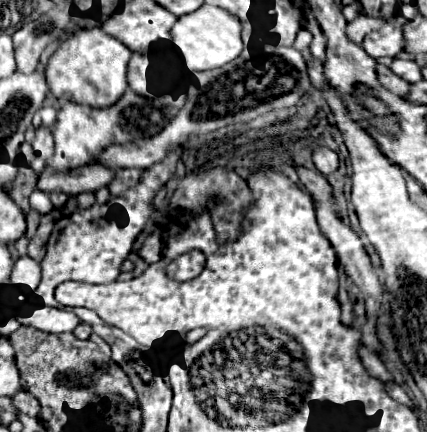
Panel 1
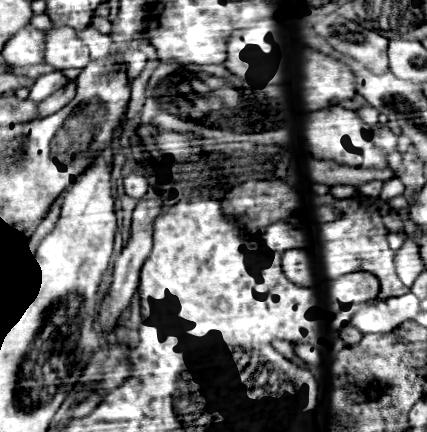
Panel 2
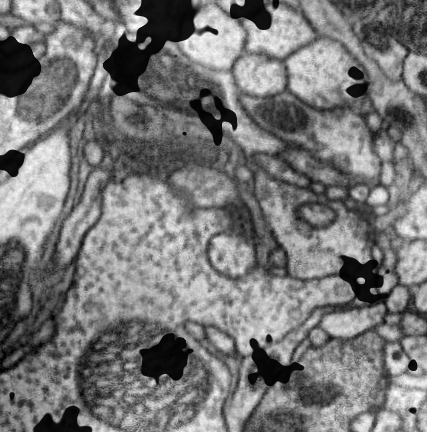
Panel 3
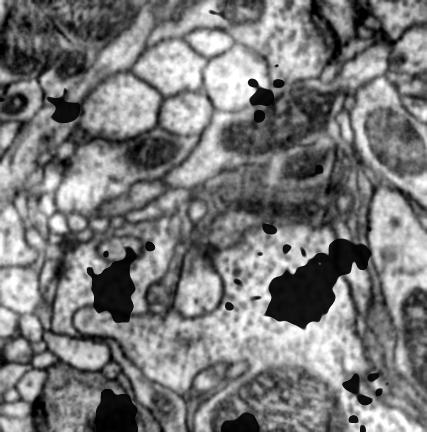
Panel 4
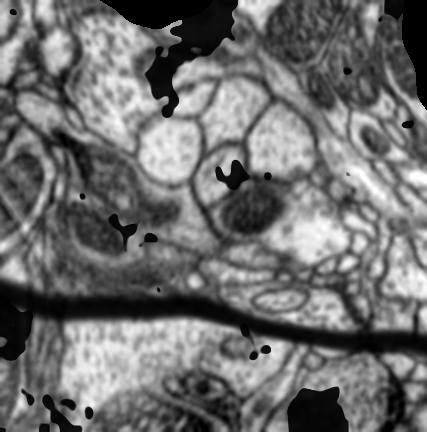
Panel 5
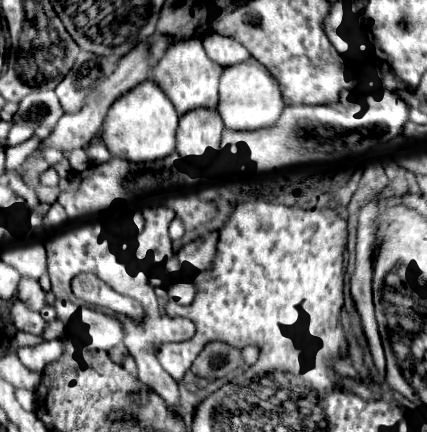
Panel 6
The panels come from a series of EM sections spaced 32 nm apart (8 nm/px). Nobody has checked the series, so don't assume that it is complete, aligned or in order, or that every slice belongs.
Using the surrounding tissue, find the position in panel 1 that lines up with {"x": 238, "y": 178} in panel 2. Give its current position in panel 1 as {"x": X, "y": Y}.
{"x": 229, "y": 163}

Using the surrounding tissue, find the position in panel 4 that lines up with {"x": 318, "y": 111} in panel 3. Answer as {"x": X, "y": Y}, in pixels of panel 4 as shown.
{"x": 123, "y": 144}

